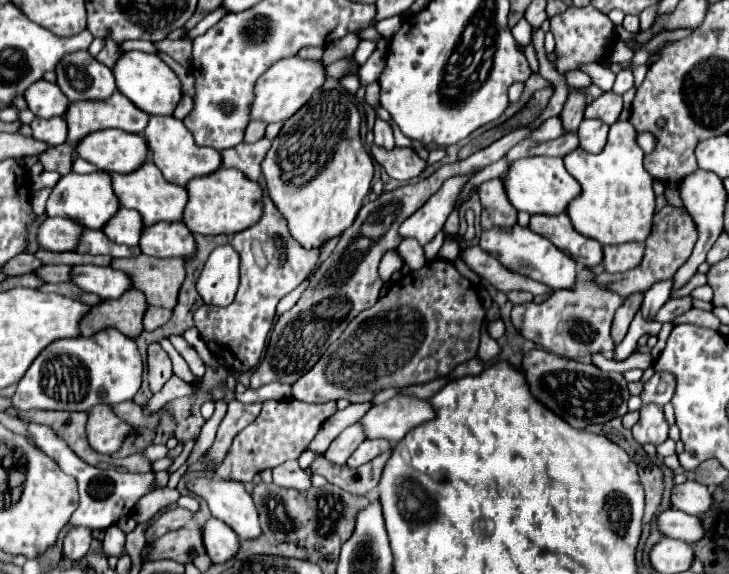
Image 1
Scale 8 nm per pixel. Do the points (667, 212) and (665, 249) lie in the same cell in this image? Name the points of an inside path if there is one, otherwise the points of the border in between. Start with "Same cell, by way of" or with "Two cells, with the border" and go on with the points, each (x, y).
Same cell, by way of (660, 229)

